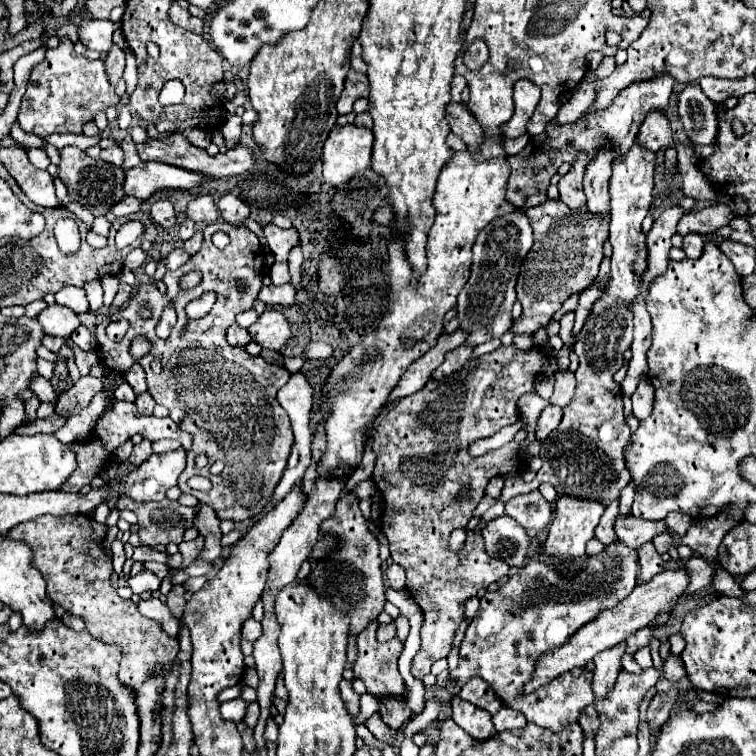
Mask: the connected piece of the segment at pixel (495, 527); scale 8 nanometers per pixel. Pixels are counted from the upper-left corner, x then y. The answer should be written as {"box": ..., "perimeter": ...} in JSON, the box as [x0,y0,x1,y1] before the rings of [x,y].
{"box":[482,516,530,566],"perimeter":[[[500,516],[490,520],[482,528],[484,550],[496,560],[504,560],[510,566],[524,566],[530,538],[526,530],[516,524],[510,516]]]}

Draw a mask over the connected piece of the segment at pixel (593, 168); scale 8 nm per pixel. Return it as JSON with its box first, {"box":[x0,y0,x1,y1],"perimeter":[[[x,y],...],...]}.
{"box":[584,146,613,216],"perimeter":[[[600,146],[596,160],[592,160],[584,174],[584,192],[588,198],[588,212],[606,216],[610,212],[610,196],[608,196],[608,180],[612,166],[613,150],[608,146]]]}

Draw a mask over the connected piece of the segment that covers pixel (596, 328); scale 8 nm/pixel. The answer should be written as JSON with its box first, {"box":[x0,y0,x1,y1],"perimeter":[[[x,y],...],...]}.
{"box":[534,298,632,506],"perimeter":[[[602,298],[594,302],[574,344],[574,352],[580,358],[580,368],[576,370],[576,392],[572,402],[564,408],[560,426],[540,448],[544,464],[536,472],[534,486],[548,482],[556,488],[558,496],[600,500],[608,506],[630,482],[630,472],[622,454],[624,446],[630,442],[630,428],[624,420],[620,386],[612,376],[624,364],[624,352],[632,344],[632,328],[632,310],[628,304]]]}

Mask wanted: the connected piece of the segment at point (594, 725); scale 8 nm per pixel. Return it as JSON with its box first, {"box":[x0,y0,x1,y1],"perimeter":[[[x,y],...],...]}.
{"box":[578,704,598,736],"perimeter":[[[590,704],[588,708],[584,708],[582,716],[578,718],[578,724],[584,730],[584,736],[594,736],[598,730],[598,712],[594,708],[594,704]]]}

